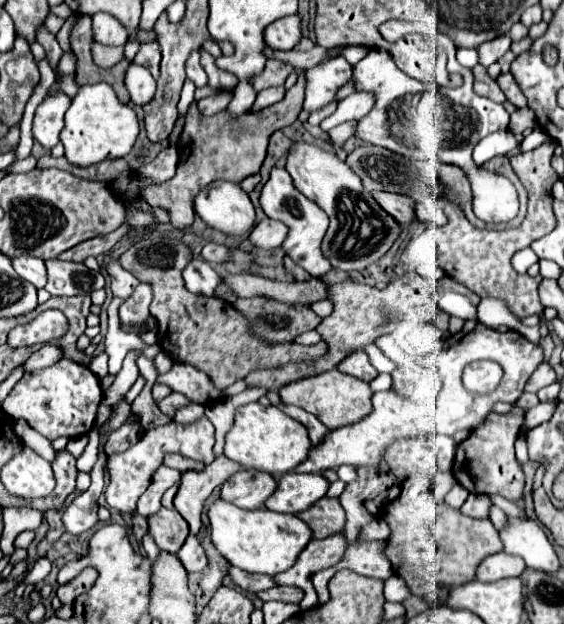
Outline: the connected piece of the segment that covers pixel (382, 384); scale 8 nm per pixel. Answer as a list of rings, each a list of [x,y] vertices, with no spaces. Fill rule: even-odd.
[[[396,365],[395,370],[389,375],[390,375],[390,378],[384,378],[384,373],[380,373],[378,377],[376,377],[374,380],[372,380],[369,383],[370,389],[373,392],[373,396],[372,396],[373,409],[374,409],[374,393],[380,393],[380,391],[392,391],[394,395],[397,395],[395,393],[394,375],[400,375],[400,373],[398,373],[398,365]],[[390,381],[392,381],[391,386],[390,386]]]

